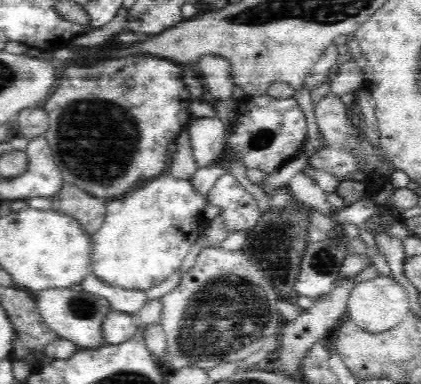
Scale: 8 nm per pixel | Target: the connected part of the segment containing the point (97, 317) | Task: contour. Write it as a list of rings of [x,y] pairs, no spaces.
[[[52,286],[51,289],[40,290],[35,295],[37,309],[44,323],[57,335],[75,343],[79,349],[99,348],[106,345],[102,333],[105,316],[111,312],[111,307],[101,305],[101,297],[85,291],[71,291],[62,286]]]

